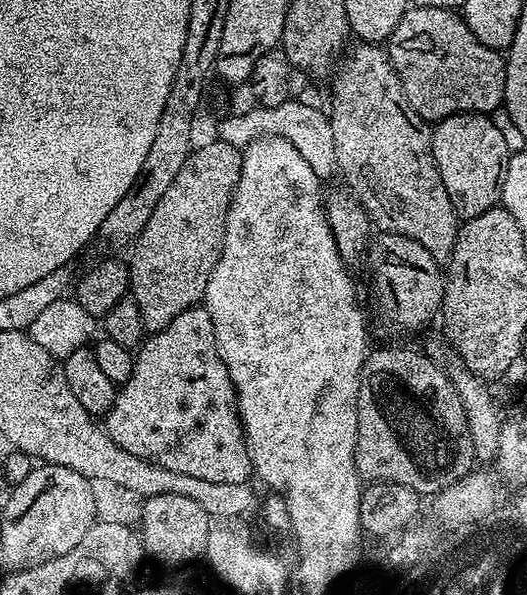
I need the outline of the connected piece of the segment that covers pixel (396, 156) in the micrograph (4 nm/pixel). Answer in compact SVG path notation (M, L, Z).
M362 41L354 45L355 51L348 50L342 56L341 66L330 80L331 95L335 100L331 103L331 109L329 108L329 116L336 145L338 174L343 174L350 194L358 199L359 206L367 212L372 224L380 232L409 237L417 241L417 245L429 249L429 253L439 264L446 264L453 253L461 219L455 213L453 201L449 201L449 193L441 181L441 173L431 152L432 128L428 120L420 117L413 105L409 105L386 50L374 43Z

